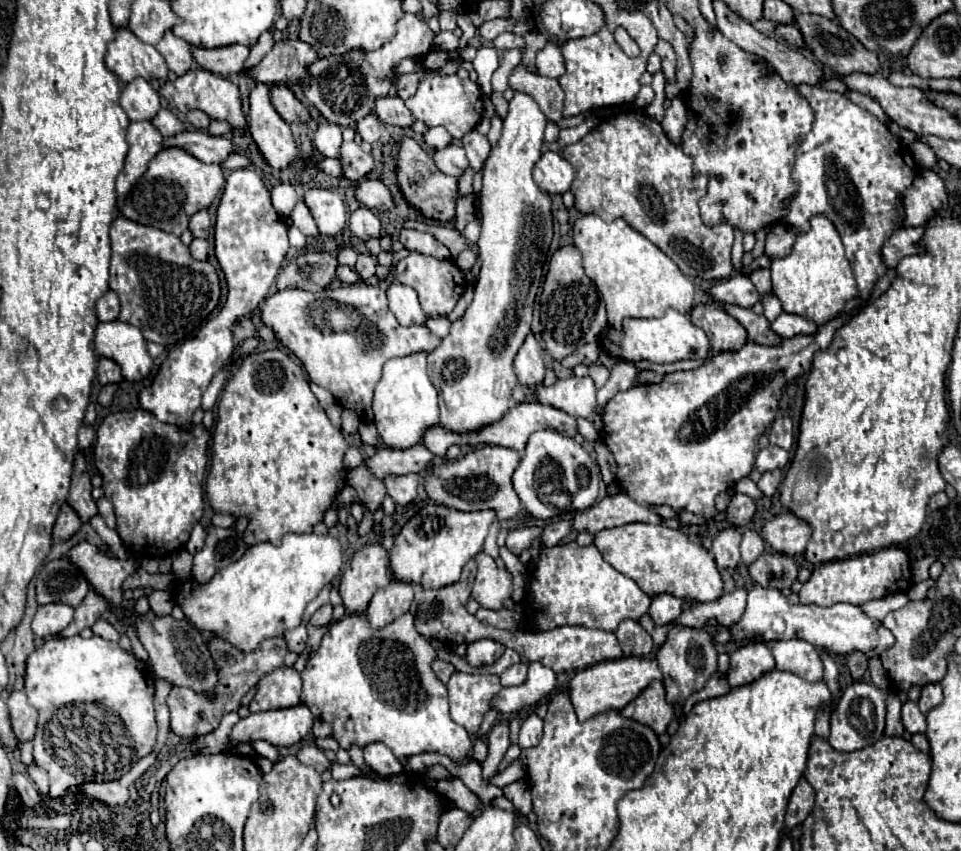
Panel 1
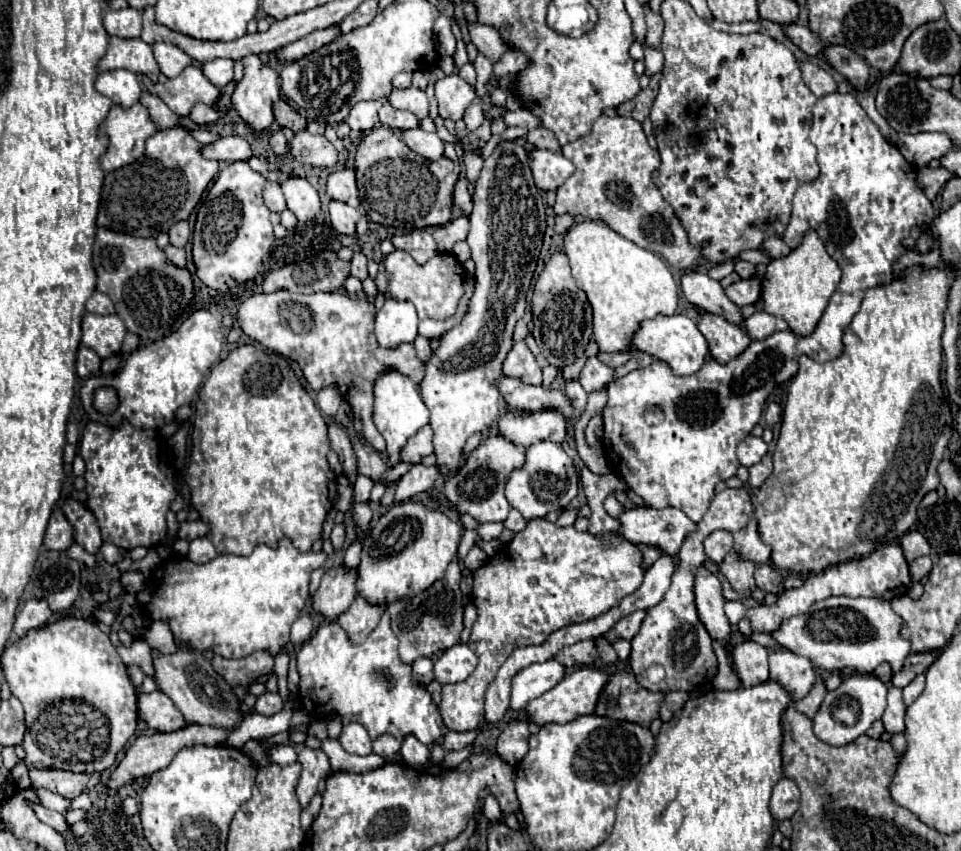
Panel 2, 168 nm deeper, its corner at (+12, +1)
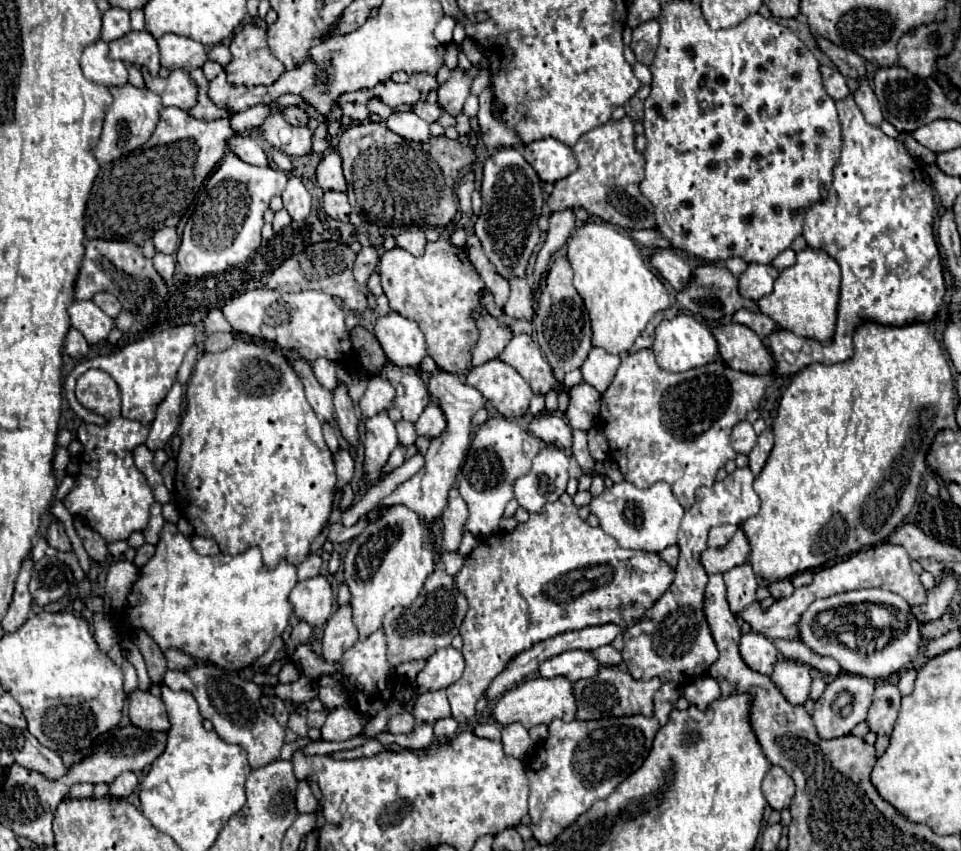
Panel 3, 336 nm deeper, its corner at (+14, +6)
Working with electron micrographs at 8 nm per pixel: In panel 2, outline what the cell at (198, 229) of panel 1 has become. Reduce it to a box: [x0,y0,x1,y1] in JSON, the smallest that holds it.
[168,222,190,248]

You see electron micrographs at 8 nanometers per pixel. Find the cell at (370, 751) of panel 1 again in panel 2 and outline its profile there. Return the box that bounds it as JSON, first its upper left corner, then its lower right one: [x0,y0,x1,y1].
[340,724,372,756]

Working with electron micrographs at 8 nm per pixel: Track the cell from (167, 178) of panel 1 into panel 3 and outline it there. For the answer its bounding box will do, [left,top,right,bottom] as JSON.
[84,107,232,247]

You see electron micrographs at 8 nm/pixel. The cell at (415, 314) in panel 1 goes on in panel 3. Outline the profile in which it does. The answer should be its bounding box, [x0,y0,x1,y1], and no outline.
[374,313,428,367]

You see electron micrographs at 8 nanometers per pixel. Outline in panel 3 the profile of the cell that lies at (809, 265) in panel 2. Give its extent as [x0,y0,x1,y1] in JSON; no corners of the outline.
[758,249,840,345]

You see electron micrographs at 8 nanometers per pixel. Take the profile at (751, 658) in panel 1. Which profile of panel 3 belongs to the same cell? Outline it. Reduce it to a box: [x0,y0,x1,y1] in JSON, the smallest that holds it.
[740,633,778,675]

